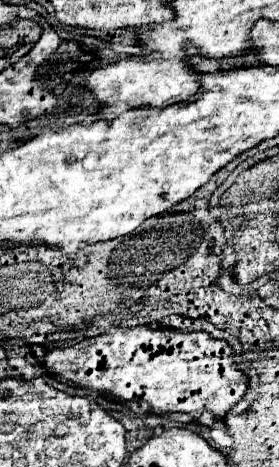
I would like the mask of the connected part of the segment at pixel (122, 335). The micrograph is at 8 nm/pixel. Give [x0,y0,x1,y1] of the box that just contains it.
[45,326,249,420]

